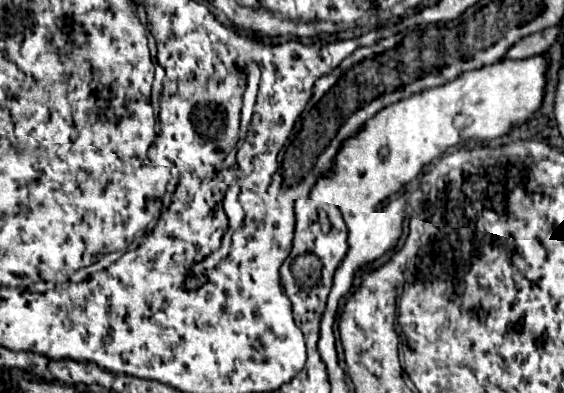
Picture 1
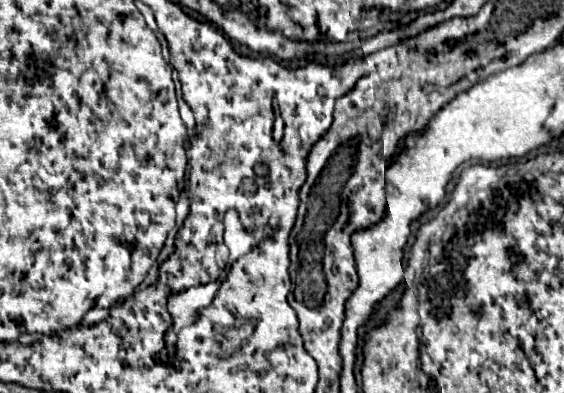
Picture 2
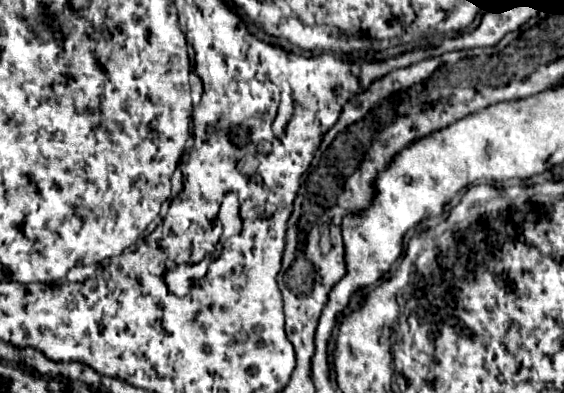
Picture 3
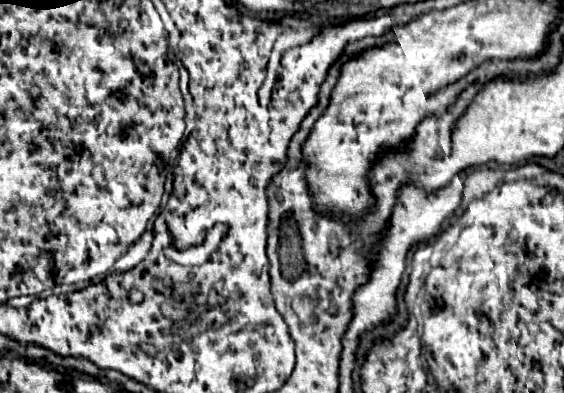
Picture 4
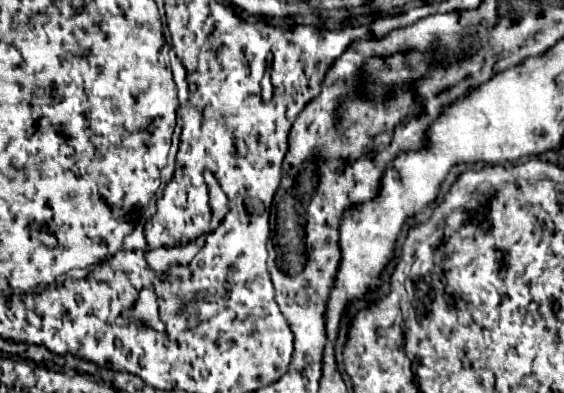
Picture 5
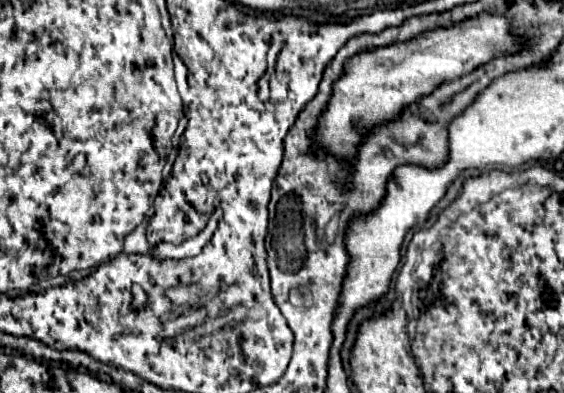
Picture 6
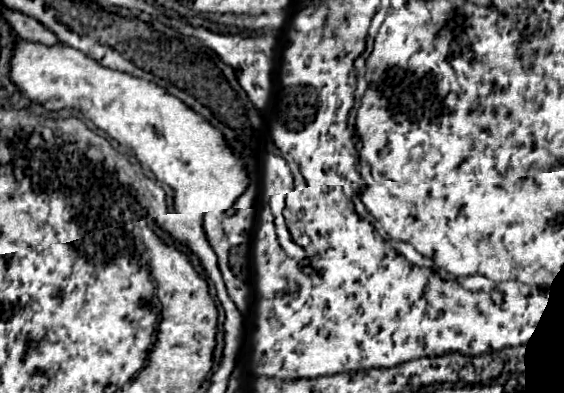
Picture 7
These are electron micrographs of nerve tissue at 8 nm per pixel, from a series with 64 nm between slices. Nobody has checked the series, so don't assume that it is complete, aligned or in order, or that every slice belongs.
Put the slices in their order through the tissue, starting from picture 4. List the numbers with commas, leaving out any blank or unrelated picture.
4, 6, 5, 2, 3, 1, 7

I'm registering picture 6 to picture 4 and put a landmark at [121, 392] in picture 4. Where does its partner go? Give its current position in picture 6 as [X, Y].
[118, 383]

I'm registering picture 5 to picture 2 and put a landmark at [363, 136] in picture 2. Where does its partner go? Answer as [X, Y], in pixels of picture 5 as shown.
[352, 109]

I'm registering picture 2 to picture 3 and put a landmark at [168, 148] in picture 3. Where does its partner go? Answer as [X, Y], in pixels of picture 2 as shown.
[165, 180]

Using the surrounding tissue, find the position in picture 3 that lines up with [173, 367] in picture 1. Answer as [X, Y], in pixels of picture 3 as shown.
[160, 372]

